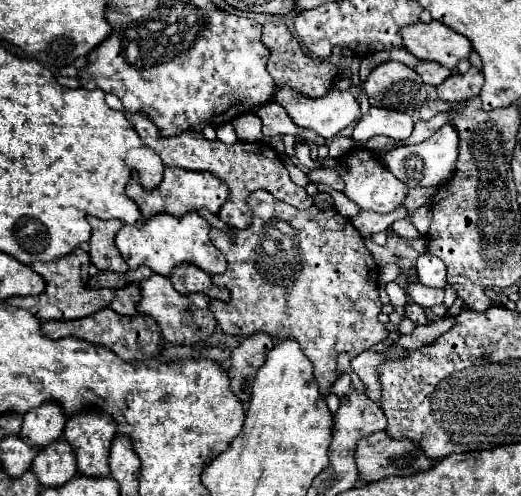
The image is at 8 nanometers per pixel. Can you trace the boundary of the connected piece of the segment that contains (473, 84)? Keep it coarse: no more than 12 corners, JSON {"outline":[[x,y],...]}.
{"outline":[[477,68],[453,74],[437,86],[443,102],[479,96],[483,74]]}

